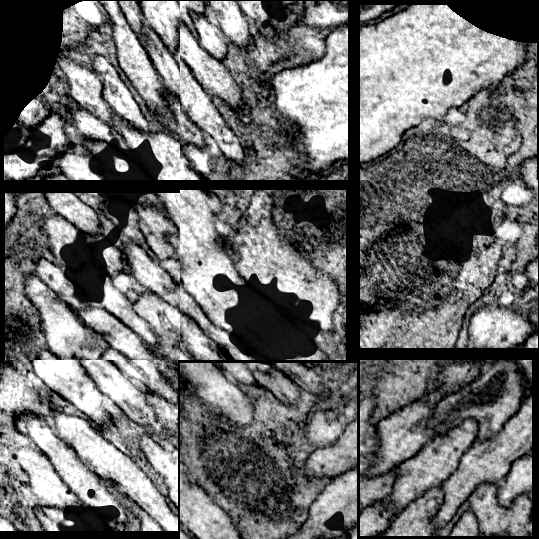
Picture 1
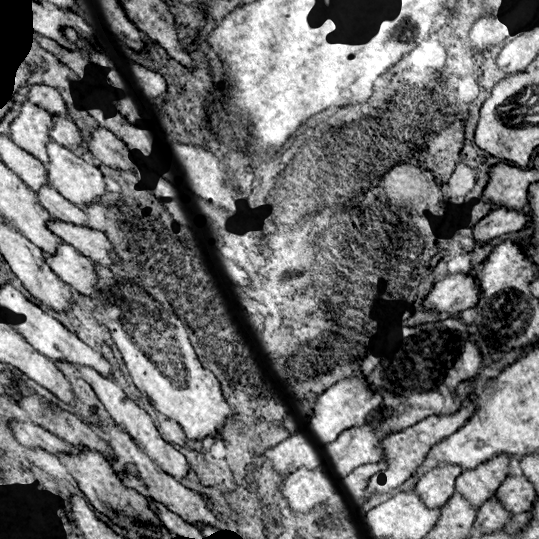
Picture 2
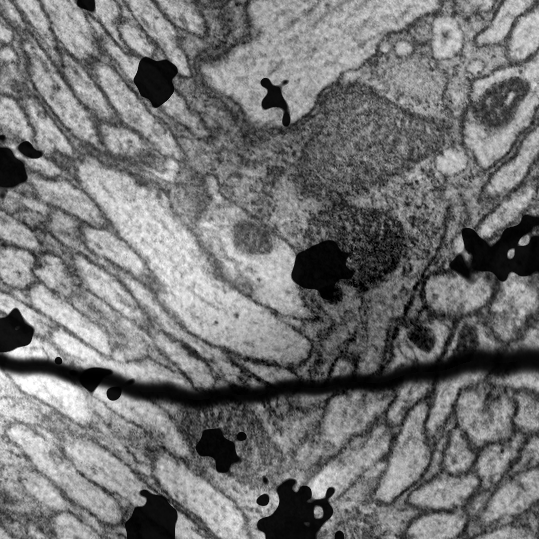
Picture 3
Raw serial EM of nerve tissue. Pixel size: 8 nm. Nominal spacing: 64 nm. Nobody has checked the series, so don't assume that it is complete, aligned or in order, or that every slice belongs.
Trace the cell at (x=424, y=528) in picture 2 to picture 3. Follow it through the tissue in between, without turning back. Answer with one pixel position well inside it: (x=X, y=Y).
(x=443, y=494)

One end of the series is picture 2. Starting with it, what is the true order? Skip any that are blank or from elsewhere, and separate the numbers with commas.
2, 1, 3

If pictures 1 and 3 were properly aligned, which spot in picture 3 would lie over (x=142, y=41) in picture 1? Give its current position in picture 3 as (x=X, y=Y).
(x=46, y=48)

